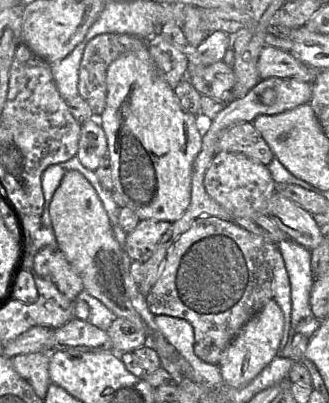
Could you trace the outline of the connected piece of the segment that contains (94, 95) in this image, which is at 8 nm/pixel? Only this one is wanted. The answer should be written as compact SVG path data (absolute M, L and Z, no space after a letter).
M101 34L92 39L85 48L79 68L79 95L89 104L95 117L99 117L106 106L106 72L109 65L121 55L135 53L144 61L150 60L148 40L129 34Z

